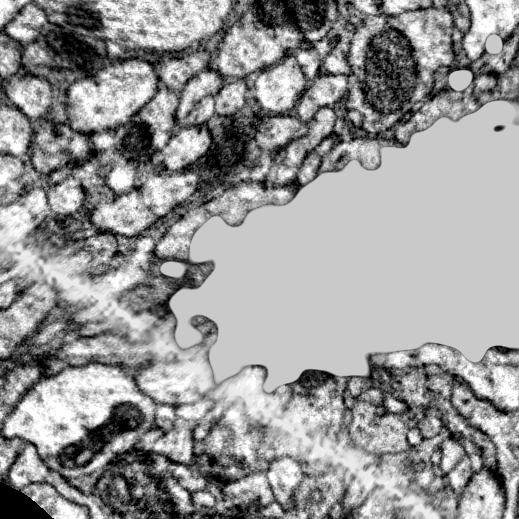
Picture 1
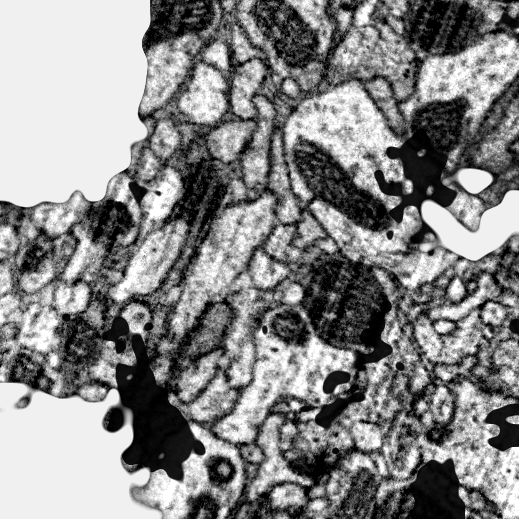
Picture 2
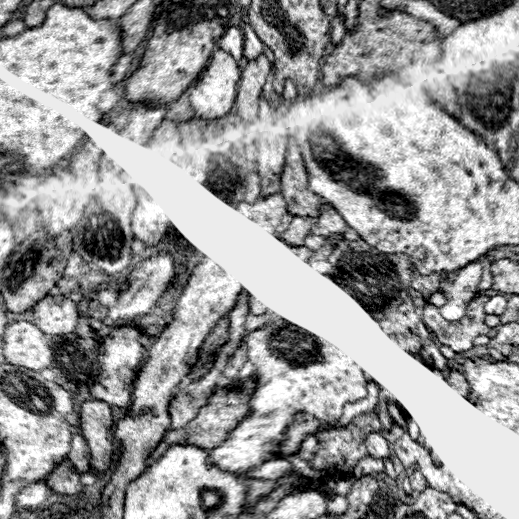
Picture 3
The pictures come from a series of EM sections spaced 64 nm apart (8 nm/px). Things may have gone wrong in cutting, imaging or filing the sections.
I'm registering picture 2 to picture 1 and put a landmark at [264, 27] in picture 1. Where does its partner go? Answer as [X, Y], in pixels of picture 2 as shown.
[152, 57]

